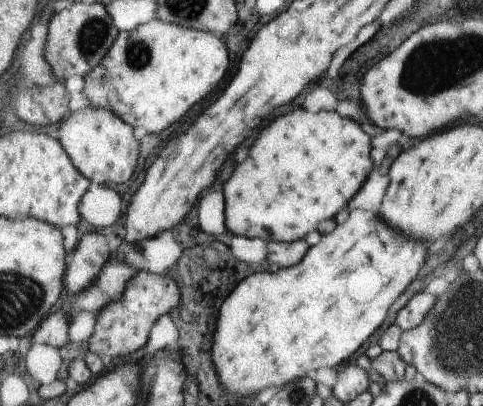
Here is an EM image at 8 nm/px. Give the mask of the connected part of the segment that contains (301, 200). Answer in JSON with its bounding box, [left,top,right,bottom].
[225,109,375,243]

